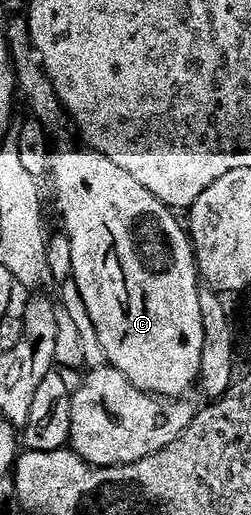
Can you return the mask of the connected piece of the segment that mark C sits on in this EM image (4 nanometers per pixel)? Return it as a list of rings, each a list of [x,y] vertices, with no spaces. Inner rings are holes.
[[[79,149],[80,151],[64,151],[60,156],[53,158],[50,163],[50,180],[56,186],[56,203],[64,214],[64,227],[70,250],[73,254],[73,271],[71,278],[78,285],[78,293],[82,293],[82,301],[86,301],[86,313],[90,313],[90,321],[94,321],[94,329],[98,333],[98,341],[104,350],[104,358],[109,364],[122,372],[140,391],[146,391],[149,395],[161,397],[184,397],[188,390],[197,386],[200,378],[200,366],[202,365],[202,343],[204,330],[202,329],[202,305],[200,293],[202,280],[196,265],[196,252],[193,248],[189,232],[175,219],[173,208],[158,201],[146,185],[138,185],[130,173],[122,165],[114,165],[102,153]]]

